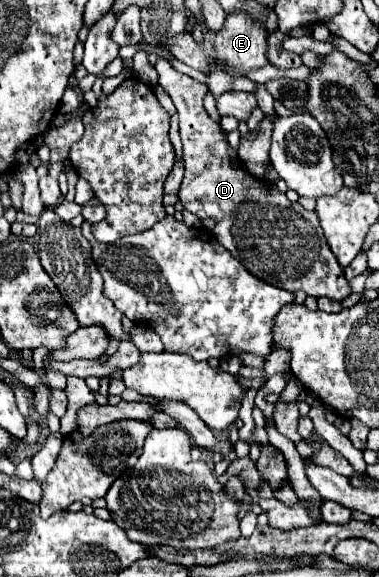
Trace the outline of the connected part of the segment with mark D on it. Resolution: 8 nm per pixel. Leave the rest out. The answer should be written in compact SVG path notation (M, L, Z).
M159 59L155 65L159 85L173 99L179 115L179 131L185 153L185 177L179 189L179 201L199 219L213 219L215 239L241 261L255 277L283 287L285 291L305 291L313 297L343 301L351 287L343 277L343 267L333 257L319 217L315 211L291 203L273 183L253 177L241 163L233 163L227 153L227 137L203 107L207 87L175 71L169 61Z

